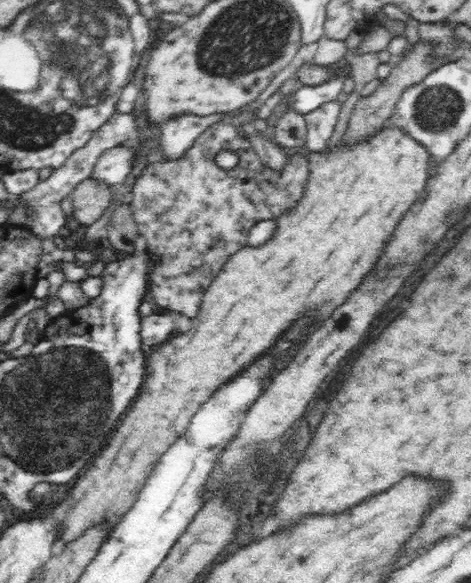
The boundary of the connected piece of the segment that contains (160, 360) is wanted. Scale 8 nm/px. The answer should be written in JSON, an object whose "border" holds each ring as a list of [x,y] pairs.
{"border":[[[380,129],[374,130],[374,134],[370,138],[364,140],[345,140],[342,144],[334,147],[324,149],[324,152],[311,152],[308,159],[308,181],[304,184],[302,194],[302,202],[296,202],[296,206],[274,218],[274,232],[262,246],[246,246],[244,249],[238,250],[228,258],[227,262],[216,274],[215,278],[211,280],[211,284],[207,286],[202,303],[199,308],[199,314],[192,319],[192,329],[182,336],[170,338],[166,340],[160,348],[156,348],[150,356],[148,356],[148,366],[146,372],[152,376],[144,378],[144,384],[140,388],[140,394],[136,396],[136,400],[132,402],[130,410],[124,414],[122,422],[118,424],[116,432],[112,434],[110,442],[106,444],[106,448],[94,458],[94,464],[86,470],[86,474],[74,484],[72,488],[72,506],[70,512],[66,512],[64,520],[62,520],[62,534],[60,534],[60,542],[70,542],[74,538],[78,538],[84,534],[88,528],[95,525],[100,525],[100,522],[108,522],[112,530],[119,523],[121,516],[133,505],[140,492],[141,487],[144,486],[144,478],[148,478],[148,474],[152,472],[152,466],[156,466],[156,462],[160,460],[160,456],[169,450],[174,442],[178,440],[178,436],[182,436],[190,424],[190,416],[194,416],[198,412],[198,408],[202,406],[202,402],[206,402],[214,390],[220,384],[228,383],[234,376],[244,370],[248,364],[252,364],[256,358],[261,355],[266,355],[280,340],[281,335],[292,327],[292,324],[298,318],[302,318],[307,313],[318,313],[318,319],[323,322],[328,319],[336,306],[340,306],[347,298],[352,289],[356,289],[357,284],[363,280],[363,274],[375,263],[375,260],[380,252],[387,246],[388,240],[392,238],[396,226],[401,221],[400,216],[404,216],[409,210],[408,206],[412,206],[417,198],[420,198],[427,182],[424,182],[424,150],[420,150],[420,146],[416,146],[416,141],[412,137],[404,138],[404,134],[396,134],[396,130],[392,130],[392,134],[380,134]]]}

